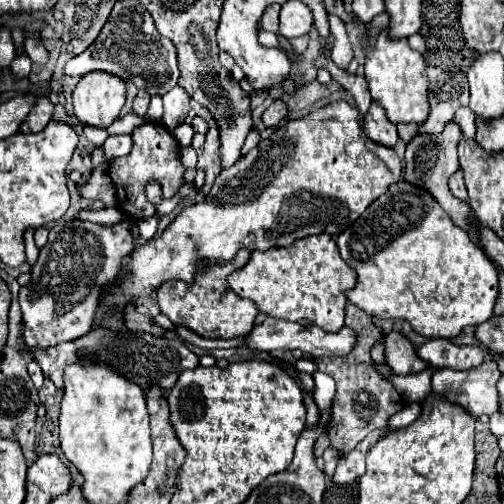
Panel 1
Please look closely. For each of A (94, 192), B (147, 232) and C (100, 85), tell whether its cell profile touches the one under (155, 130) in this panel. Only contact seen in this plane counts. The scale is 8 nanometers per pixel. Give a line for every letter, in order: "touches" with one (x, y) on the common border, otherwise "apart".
A: touches (112, 182)
B: touches (146, 217)
C: apart

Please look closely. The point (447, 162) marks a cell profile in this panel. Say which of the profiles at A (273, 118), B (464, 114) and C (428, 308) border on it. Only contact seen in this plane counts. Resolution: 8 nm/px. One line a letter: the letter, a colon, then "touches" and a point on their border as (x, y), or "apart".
A: apart
B: touches (459, 126)
C: touches (443, 209)

